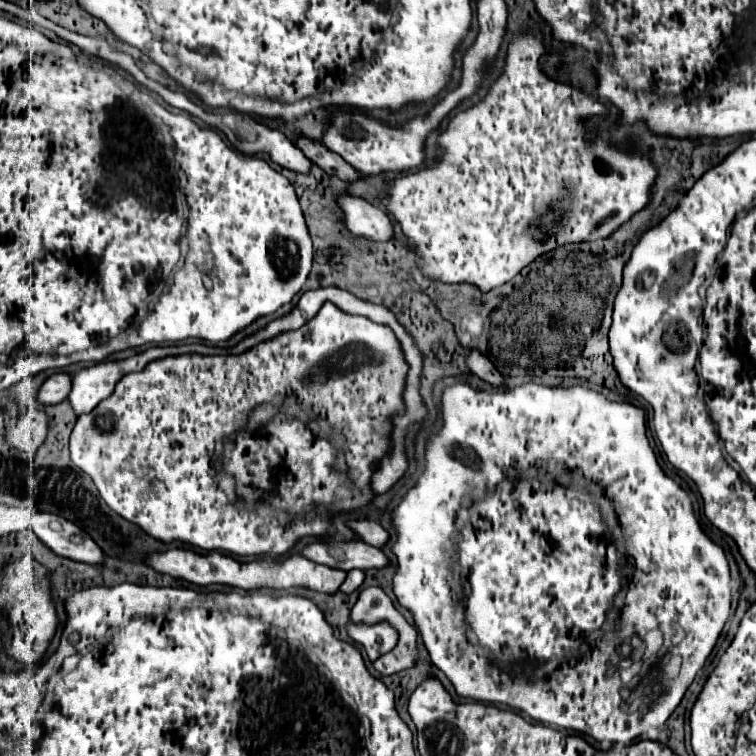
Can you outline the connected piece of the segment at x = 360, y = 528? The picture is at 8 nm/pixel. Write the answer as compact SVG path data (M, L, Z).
M357 520L357 522L349 522L349 526L363 538L363 542L371 544L371 546L385 546L391 538L391 534L377 522L373 520Z

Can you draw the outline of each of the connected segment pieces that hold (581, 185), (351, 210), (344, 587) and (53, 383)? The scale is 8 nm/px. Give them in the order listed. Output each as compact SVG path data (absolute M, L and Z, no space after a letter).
M533 62L533 66L505 66L503 74L489 88L489 94L485 96L485 100L475 104L473 108L457 114L449 122L447 130L439 138L439 142L445 148L445 154L443 154L441 162L435 164L435 166L429 166L421 172L399 176L391 182L389 200L385 200L387 210L393 212L395 220L401 224L403 234L407 236L407 240L421 254L423 260L419 262L419 266L423 268L423 272L427 276L431 276L435 280L443 280L443 282L477 284L483 292L487 292L487 290L491 290L495 286L501 286L507 280L511 280L523 266L527 266L539 254L545 254L545 252L553 250L555 246L563 246L567 242L589 242L589 240L595 240L595 238L607 238L607 234L613 234L623 222L627 222L627 218L631 218L631 214L639 212L649 202L651 186L655 182L655 168L651 166L651 162L647 158L643 158L643 154L639 150L633 152L633 154L623 154L623 152L613 150L600 137L587 140L585 136L579 136L579 134L585 132L585 128L579 120L605 112L605 108L599 102L591 100L589 96L583 96L583 100L577 100L577 96L581 96L581 94L583 92L579 92L577 88L575 88L575 92L565 90L565 82L549 78L541 70L541 64Z
M349 194L339 196L337 202L345 214L345 224L353 234L377 242L389 242L395 236L389 216L371 202Z
M349 570L345 582L341 584L341 592L345 592L345 594L355 592L363 584L363 580L365 580L365 572L361 572L361 570Z
M57 372L49 376L39 390L39 402L41 404L59 404L69 396L71 390L71 374L67 372Z

